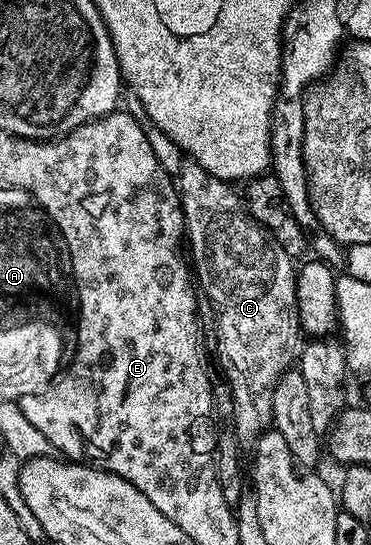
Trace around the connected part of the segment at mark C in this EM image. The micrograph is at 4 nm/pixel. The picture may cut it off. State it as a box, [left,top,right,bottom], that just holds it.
[176,159,300,443]

